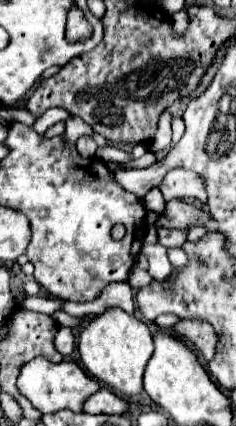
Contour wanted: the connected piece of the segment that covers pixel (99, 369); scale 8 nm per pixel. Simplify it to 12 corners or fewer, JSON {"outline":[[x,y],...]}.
{"outline":[[121,308],[91,316],[81,362],[125,396],[143,390],[149,326]]}

